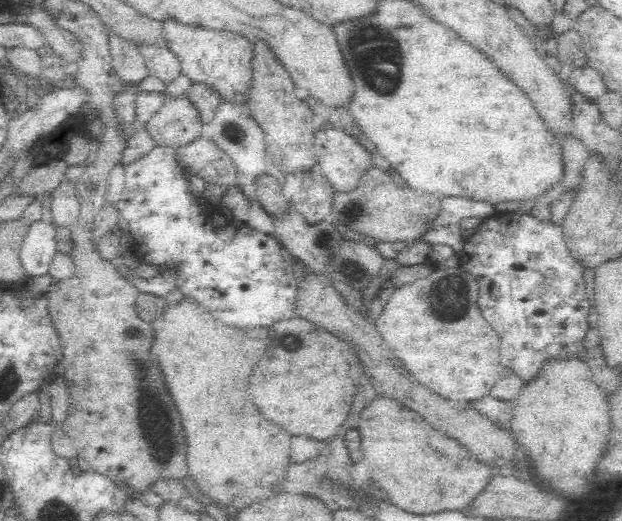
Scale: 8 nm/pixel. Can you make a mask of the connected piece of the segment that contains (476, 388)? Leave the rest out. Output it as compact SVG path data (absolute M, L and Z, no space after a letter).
M460 263L456 267L435 266L426 277L396 286L374 325L384 343L390 347L390 354L398 358L404 368L422 383L432 385L432 389L444 397L472 401L486 397L501 376L496 369L496 363L501 361L501 343L492 325L482 317L478 305L480 291L470 291L472 309L456 321L442 321L432 313L432 307L428 305L428 293L432 291L434 281L450 275L450 271L456 273L456 269L460 271Z

